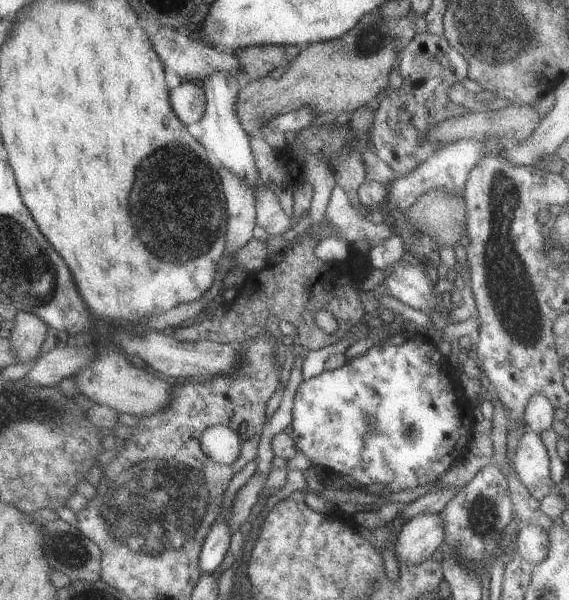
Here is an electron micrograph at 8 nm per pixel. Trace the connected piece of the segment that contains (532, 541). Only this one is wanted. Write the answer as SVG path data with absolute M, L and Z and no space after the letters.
M519 524L515 541L517 556L530 565L541 562L547 554L549 543L546 530L535 525Z

